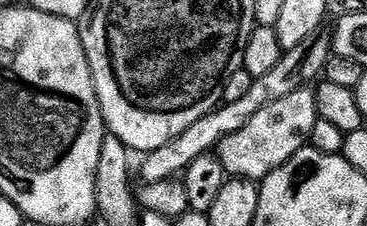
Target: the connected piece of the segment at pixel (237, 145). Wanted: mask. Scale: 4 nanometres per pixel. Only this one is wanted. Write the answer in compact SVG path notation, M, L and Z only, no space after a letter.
M302 86L285 98L263 106L241 129L220 141L219 155L226 173L233 178L264 180L310 143L309 135L317 119L316 95Z

